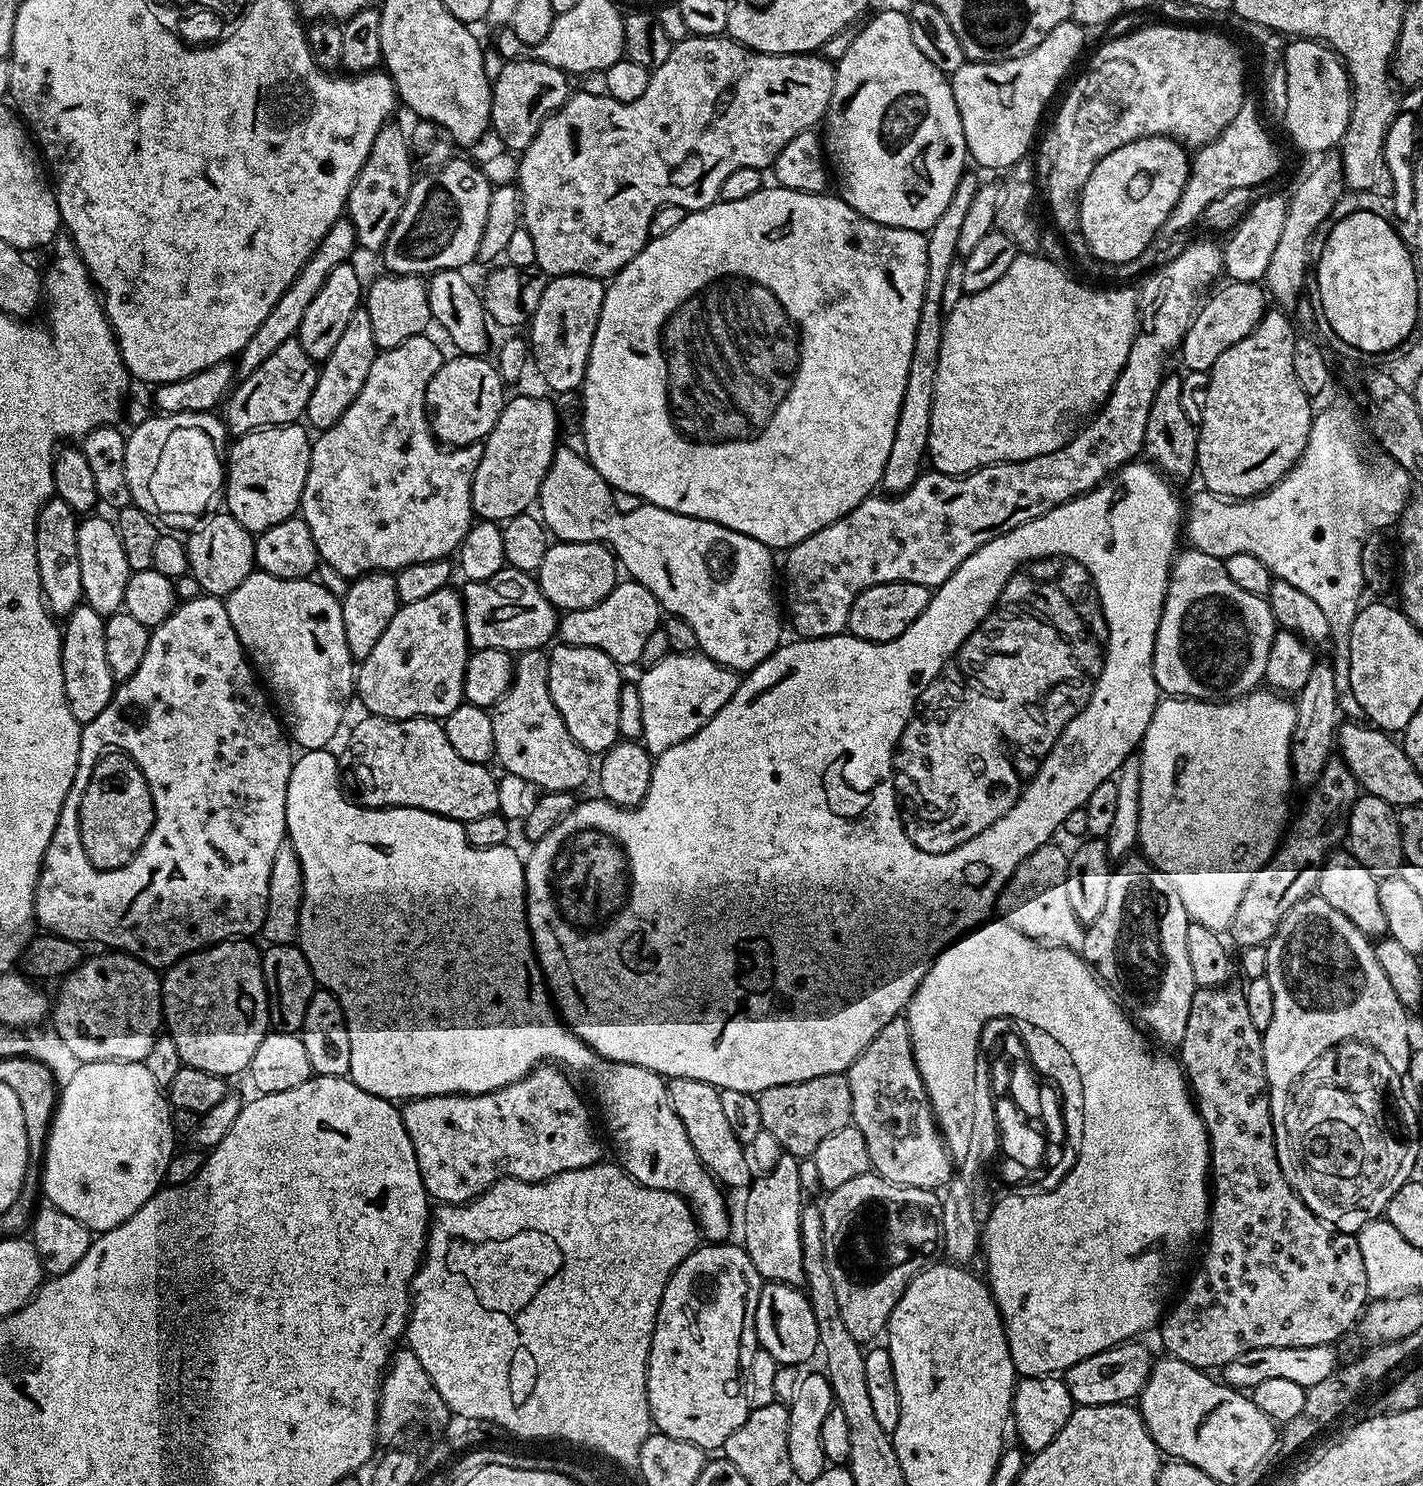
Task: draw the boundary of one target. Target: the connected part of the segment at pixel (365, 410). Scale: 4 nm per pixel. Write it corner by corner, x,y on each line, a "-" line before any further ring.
431,335
406,338
402,346
385,348
377,351
374,358
374,366
370,366
370,374
366,374
366,382
362,390
358,390
358,396
350,406
346,406
346,412
334,426
323,429
320,437
312,440
312,457
310,458
310,470
306,474
306,486
302,490
302,498
298,509
299,515
310,526
310,534
314,534
314,546
318,550
323,563
334,566
338,574
342,574
350,582
358,576
365,576
368,572
390,572
396,574
401,569
410,567
416,563
426,563
431,560
443,560
451,557
459,549
474,520
472,511
472,479
478,470
478,462
482,462
483,443
467,444
465,448
452,448
441,446
432,429
428,426
428,414
424,411
426,402
426,386
430,386
430,378
438,374
438,370
444,365
445,353
440,353
440,348
431,340

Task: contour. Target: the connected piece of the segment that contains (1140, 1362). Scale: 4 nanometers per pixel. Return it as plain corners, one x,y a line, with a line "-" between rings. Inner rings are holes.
1124,1341
1121,1345
1100,1351
1088,1359
1075,1363
1062,1374
1062,1379
1073,1403
1077,1407
1086,1405
1112,1405
1131,1401
1139,1397
1152,1372
1154,1356
1141,1341

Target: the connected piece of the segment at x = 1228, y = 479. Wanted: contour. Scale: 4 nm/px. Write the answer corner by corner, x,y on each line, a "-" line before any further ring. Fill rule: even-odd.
1273,310
1265,311
1264,316
1258,322
1258,326
1253,332
1246,334
1246,338
1242,338
1242,342
1230,346
1230,350
1223,352
1222,358
1218,358
1218,362
1214,362
1211,372
1207,373
1206,376
1206,380
1208,380
1208,389
1204,392
1204,409
1200,412
1200,420
1198,416
1196,471
1199,479
1204,479
1203,487
1207,489
1207,491
1213,492
1216,496
1231,498
1233,500
1247,500
1250,496
1261,496
1263,492
1269,492
1270,489
1273,488
1273,486
1277,484
1297,462
1299,462
1300,455
1304,453
1304,447
1308,441
1312,417
1314,415
1314,407
1312,408
1313,401
1304,393
1302,386
1298,386
1298,378
1294,378
1294,342
1298,338
1298,332
1287,311
1272,311

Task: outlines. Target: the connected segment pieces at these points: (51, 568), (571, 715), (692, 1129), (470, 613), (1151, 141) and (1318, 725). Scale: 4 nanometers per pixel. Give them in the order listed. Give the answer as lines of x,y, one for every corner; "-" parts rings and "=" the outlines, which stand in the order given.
53,498
40,505
36,516
36,557
44,602
56,618
67,618
83,601
82,565
78,562
78,513
65,500
=
557,643
556,649
548,652
548,681
550,682
550,698
554,698
554,706
558,706
558,714
562,714
562,722
566,722
566,730
590,754
603,754
613,748
621,739
618,730
618,694
622,677
621,669
602,650
583,648
=
671,1077
667,1081
670,1102
674,1105
674,1114
682,1118
682,1126
686,1126
686,1138
690,1138
690,1146
694,1146
694,1154
702,1162
702,1166
725,1189
747,1189
754,1179
754,1171
748,1165
748,1156
744,1153
745,1145
730,1130
730,1122
722,1111
720,1089
710,1082
698,1082
694,1078
=
505,566
493,577
485,581
467,581
462,588
464,601
464,621
469,645
473,649
497,648
503,652
519,654
535,648
543,649
548,639
555,637
558,632
558,609
542,594
535,575
520,572
516,568
=
1143,136
1140,140
1130,142
1126,146
1118,146
1090,174
1086,186
1080,191
1078,215
1080,232
1088,244
1088,252
1108,264
1132,264
1150,246
1152,239
1158,235
1162,222
1174,210
1178,198
1188,181
1190,156
1185,145
1170,136
=
1317,659
1316,665
1310,670
1306,686
1295,693
1296,721
1294,734
1290,742
1290,762
1292,763
1292,778
1304,790
1312,787
1313,782
1322,774
1328,761
1334,756
1334,741
1342,723
1342,713
1338,707
1338,690
1334,687
1334,670
1331,659

